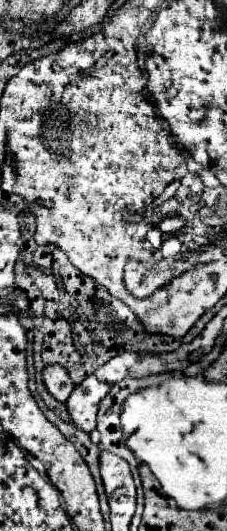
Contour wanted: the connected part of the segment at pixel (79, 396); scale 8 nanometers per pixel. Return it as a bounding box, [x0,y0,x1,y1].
[66,375,112,433]

